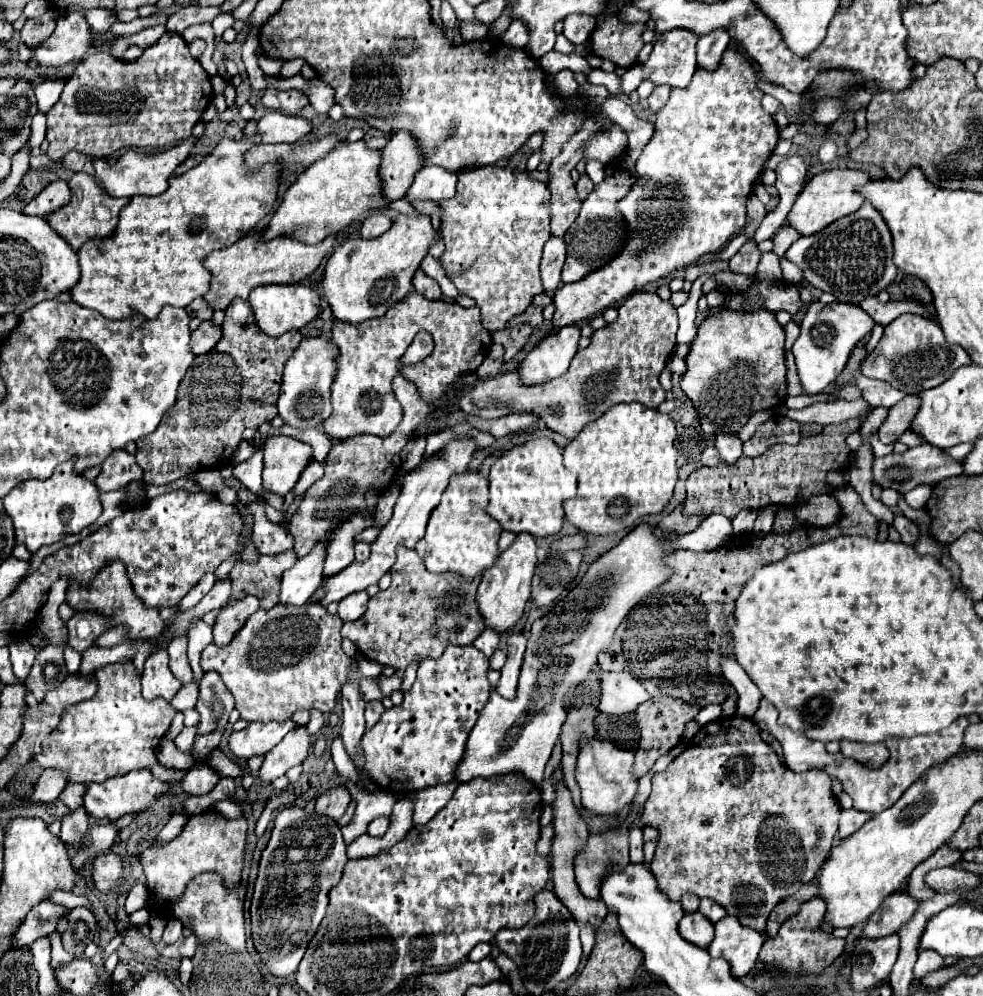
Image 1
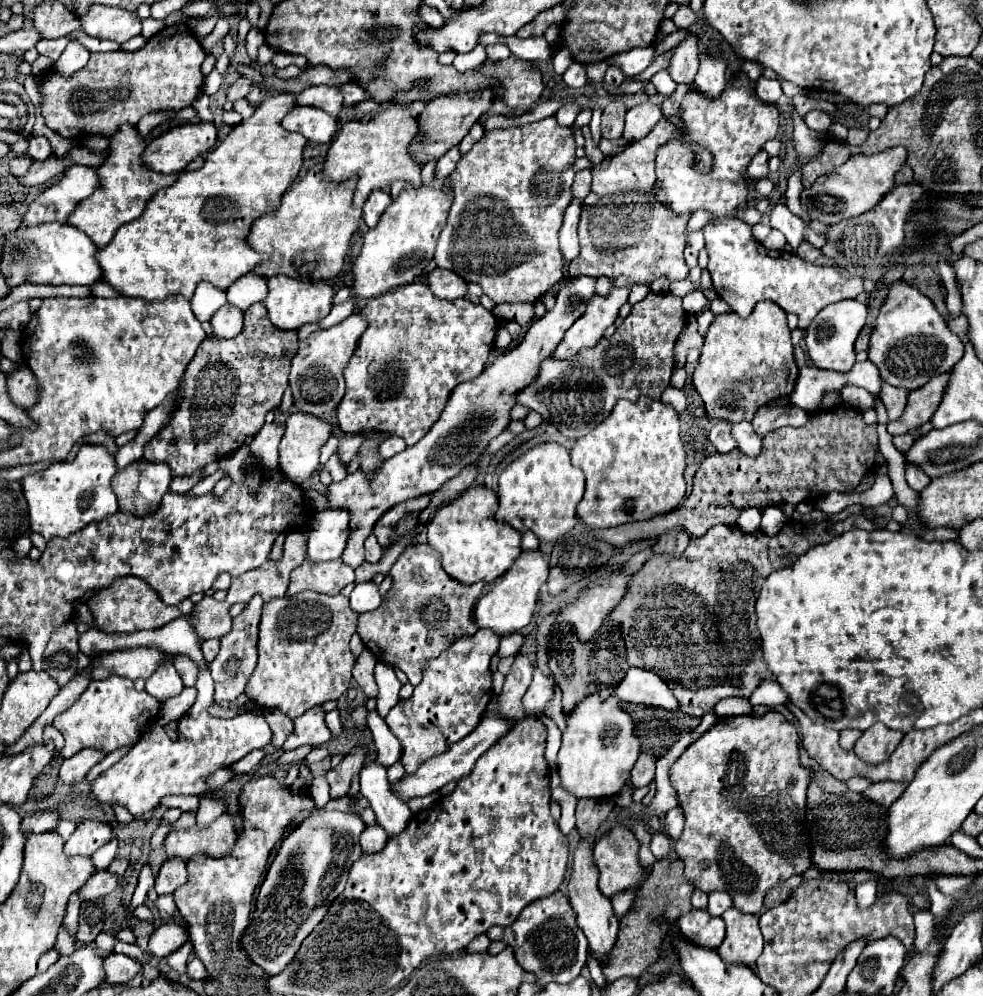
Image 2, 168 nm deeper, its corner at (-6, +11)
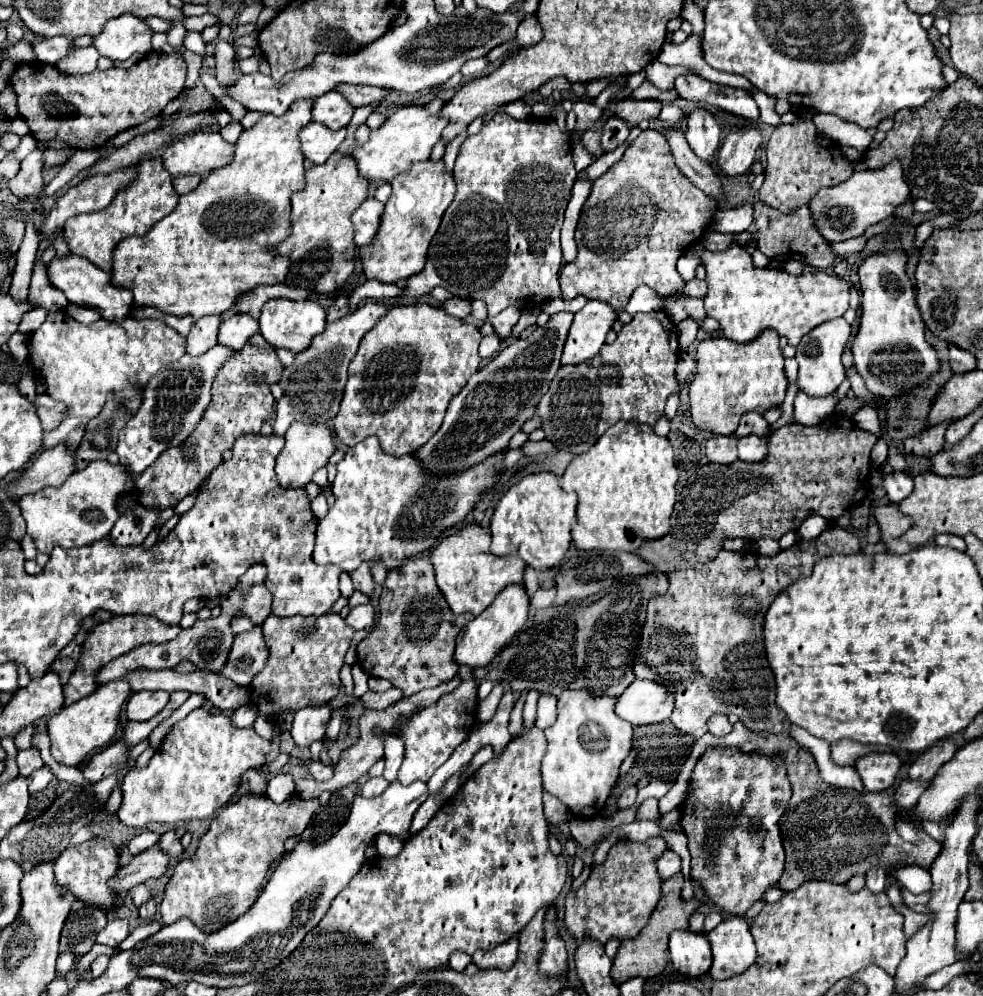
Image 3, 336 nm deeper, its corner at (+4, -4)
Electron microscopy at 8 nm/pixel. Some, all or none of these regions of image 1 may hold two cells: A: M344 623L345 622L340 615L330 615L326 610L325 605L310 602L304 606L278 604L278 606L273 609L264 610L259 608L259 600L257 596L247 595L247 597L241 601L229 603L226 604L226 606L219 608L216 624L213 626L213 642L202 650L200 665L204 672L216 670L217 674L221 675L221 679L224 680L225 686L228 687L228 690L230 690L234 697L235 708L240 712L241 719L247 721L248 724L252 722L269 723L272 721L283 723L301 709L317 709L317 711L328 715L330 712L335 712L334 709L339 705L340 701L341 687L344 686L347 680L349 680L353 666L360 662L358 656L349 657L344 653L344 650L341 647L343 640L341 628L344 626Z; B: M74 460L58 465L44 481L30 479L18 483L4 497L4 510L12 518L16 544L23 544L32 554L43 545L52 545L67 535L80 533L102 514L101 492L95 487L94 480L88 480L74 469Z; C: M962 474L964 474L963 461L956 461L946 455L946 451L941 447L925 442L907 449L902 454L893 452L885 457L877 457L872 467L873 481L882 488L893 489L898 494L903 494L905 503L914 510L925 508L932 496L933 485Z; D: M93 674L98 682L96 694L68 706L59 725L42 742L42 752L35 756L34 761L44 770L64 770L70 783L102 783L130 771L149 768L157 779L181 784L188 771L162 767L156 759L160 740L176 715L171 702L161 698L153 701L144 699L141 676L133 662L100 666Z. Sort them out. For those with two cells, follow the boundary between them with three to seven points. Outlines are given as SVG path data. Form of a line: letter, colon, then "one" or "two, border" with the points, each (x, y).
A: two, border (258, 607), (230, 642), (224, 646), (219, 646), (212, 642)
B: one
C: two, border (932, 486), (927, 483), (921, 483), (903, 494)
D: one

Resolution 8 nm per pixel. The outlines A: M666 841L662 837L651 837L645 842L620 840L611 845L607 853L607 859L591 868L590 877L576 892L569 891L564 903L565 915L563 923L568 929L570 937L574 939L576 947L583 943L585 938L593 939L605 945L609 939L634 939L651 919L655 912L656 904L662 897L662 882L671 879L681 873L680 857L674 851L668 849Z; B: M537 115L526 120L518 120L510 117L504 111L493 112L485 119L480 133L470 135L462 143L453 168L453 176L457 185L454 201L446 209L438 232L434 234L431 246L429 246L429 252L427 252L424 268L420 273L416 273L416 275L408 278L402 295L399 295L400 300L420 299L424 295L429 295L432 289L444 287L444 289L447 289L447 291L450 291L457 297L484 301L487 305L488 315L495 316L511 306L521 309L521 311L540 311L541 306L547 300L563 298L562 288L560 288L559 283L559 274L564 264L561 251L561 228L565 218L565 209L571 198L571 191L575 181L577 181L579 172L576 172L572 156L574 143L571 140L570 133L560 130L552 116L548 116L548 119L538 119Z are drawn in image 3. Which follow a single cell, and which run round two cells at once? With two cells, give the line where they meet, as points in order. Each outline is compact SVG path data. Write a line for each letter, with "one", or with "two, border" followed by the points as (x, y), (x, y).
A: two, border (667, 848), (655, 861), (656, 870), (662, 880)
B: one

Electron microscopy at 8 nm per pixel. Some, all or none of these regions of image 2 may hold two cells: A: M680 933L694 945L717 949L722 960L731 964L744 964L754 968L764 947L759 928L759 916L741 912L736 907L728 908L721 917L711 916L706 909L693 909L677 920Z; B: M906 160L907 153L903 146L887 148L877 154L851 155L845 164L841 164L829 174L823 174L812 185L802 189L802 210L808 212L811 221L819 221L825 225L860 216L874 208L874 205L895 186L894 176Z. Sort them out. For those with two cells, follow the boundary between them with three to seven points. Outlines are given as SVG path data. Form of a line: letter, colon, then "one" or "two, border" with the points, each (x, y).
A: two, border (721, 916), (724, 924), (724, 935), (717, 949)
B: one

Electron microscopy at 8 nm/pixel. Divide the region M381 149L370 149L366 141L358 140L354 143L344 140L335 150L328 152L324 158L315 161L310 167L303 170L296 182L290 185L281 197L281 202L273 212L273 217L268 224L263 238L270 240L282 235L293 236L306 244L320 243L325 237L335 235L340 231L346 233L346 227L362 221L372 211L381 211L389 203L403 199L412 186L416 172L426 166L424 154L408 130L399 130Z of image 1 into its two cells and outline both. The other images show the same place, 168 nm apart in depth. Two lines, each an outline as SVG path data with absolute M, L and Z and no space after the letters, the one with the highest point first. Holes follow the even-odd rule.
M399 130L382 148L380 177L382 194L392 203L403 199L412 186L416 172L426 166L424 154L408 130Z
M344 140L324 158L305 168L296 182L283 193L263 238L270 240L288 235L306 244L320 243L325 237L340 231L346 233L346 227L356 219L358 223L370 212L386 208L389 201L382 194L381 159L382 150L370 149L366 141L351 143Z

